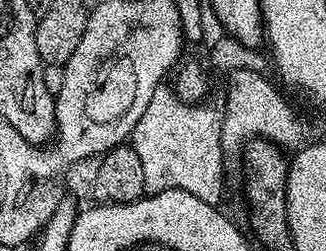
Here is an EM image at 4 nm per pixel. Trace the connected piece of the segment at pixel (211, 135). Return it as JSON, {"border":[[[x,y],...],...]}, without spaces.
{"border":[[[166,83],[158,86],[148,101],[148,109],[144,109],[144,117],[136,121],[136,129],[130,135],[129,146],[136,149],[144,168],[144,185],[151,195],[161,191],[183,191],[192,193],[192,197],[200,197],[205,203],[221,204],[222,199],[222,108],[213,107],[209,101],[185,103]]]}

